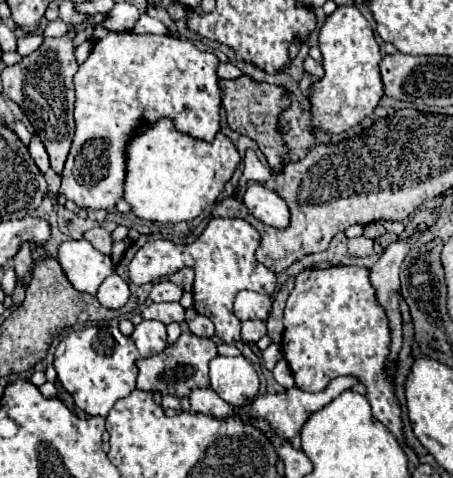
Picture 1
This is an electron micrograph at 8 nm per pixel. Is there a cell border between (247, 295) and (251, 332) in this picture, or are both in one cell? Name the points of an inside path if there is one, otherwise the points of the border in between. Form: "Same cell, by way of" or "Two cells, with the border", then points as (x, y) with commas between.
Two cells, with the border (241, 322), (245, 322), (246, 320), (257, 319), (266, 321)

